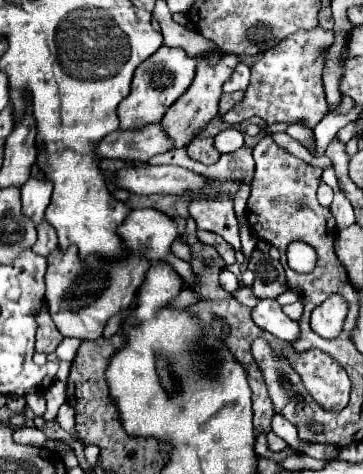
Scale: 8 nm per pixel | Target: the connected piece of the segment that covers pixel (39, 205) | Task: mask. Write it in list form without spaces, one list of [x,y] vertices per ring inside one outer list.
[[[29,178],[23,186],[21,186],[21,200],[23,200],[23,214],[31,216],[31,220],[35,224],[39,224],[43,220],[45,208],[49,206],[51,200],[51,192],[53,192],[53,184],[49,184],[47,178],[39,180],[39,178]]]

